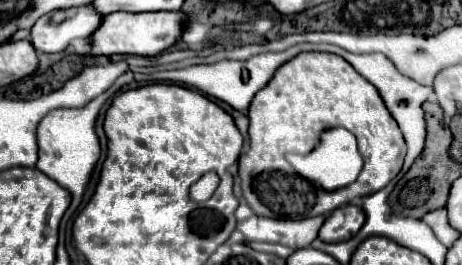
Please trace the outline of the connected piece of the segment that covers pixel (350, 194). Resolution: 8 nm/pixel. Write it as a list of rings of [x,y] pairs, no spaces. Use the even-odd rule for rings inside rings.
[[[299,53],[293,57],[293,61],[281,65],[277,69],[277,75],[253,97],[249,107],[249,145],[251,149],[241,155],[239,159],[239,177],[241,177],[241,189],[243,197],[249,203],[249,207],[263,217],[273,219],[307,219],[317,217],[323,213],[331,213],[337,207],[347,205],[355,197],[365,197],[369,193],[375,193],[383,189],[403,167],[403,159],[407,153],[407,143],[403,139],[403,133],[397,125],[397,121],[387,111],[379,91],[361,77],[343,57],[331,55],[331,53]],[[345,127],[351,131],[359,141],[359,153],[365,161],[365,167],[361,169],[361,175],[355,183],[335,189],[335,191],[313,191],[309,183],[295,181],[293,167],[287,163],[287,153],[309,153],[319,145],[319,137],[323,131]]]

